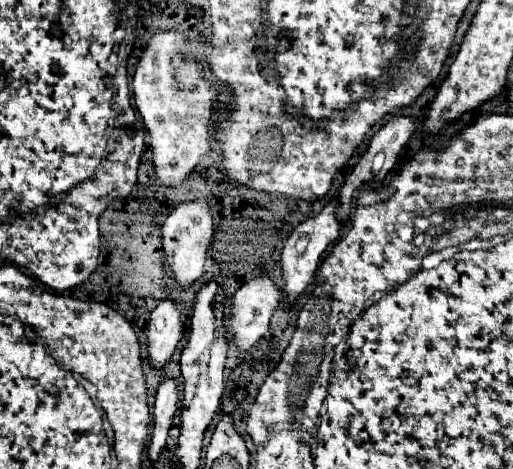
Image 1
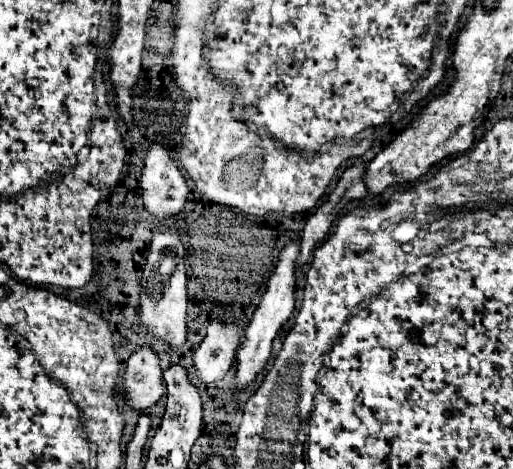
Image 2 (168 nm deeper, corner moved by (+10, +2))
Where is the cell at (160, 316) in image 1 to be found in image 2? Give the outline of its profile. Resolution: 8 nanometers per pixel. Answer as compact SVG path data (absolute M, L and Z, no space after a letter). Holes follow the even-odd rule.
M137 346L127 360L125 372L125 396L129 406L147 412L149 406L157 404L165 394L159 354L151 346Z

